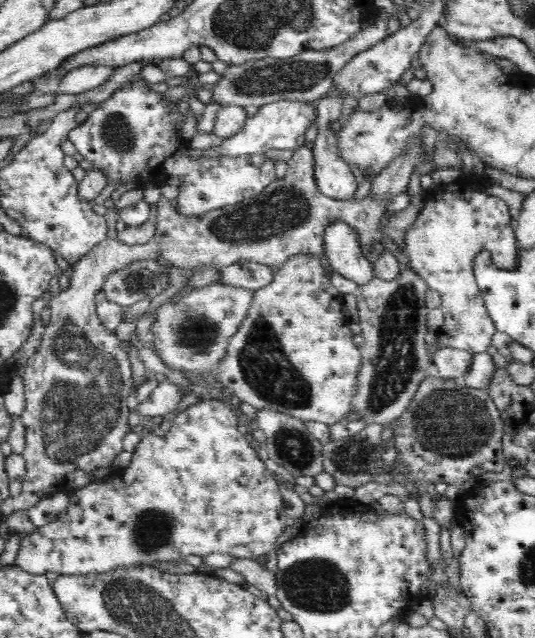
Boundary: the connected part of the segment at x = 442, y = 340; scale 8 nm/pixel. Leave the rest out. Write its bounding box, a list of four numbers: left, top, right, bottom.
[404,175,518,377]

